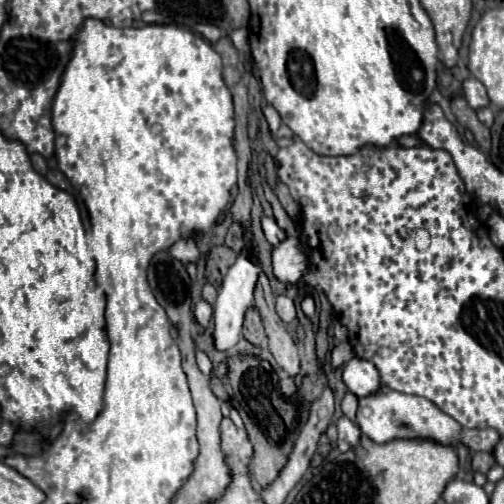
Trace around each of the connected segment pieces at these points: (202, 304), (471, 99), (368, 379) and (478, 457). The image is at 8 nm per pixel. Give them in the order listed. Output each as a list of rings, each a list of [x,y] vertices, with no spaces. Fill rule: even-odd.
[[[199,300],[197,306],[195,306],[195,318],[197,318],[197,322],[199,322],[201,326],[207,326],[209,320],[211,320],[211,314],[213,314],[211,304],[205,302],[205,300]]]
[[[473,76],[463,80],[463,96],[469,102],[469,106],[475,108],[475,110],[483,108],[483,106],[489,106],[489,98],[487,98],[485,86],[477,78],[473,78]]]
[[[351,358],[345,364],[343,382],[345,382],[347,390],[351,394],[355,394],[357,398],[373,394],[381,386],[377,368],[373,368],[373,364],[369,364],[367,360],[361,360],[361,358]]]
[[[475,452],[471,458],[471,468],[481,474],[485,474],[493,464],[495,464],[495,460],[493,460],[491,452]]]

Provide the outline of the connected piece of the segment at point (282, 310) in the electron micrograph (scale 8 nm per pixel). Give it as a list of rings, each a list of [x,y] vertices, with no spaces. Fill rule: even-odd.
[[[277,296],[277,300],[275,300],[275,310],[277,310],[277,314],[279,314],[279,318],[281,318],[283,322],[295,320],[295,304],[293,304],[291,298],[287,298],[287,296]]]

